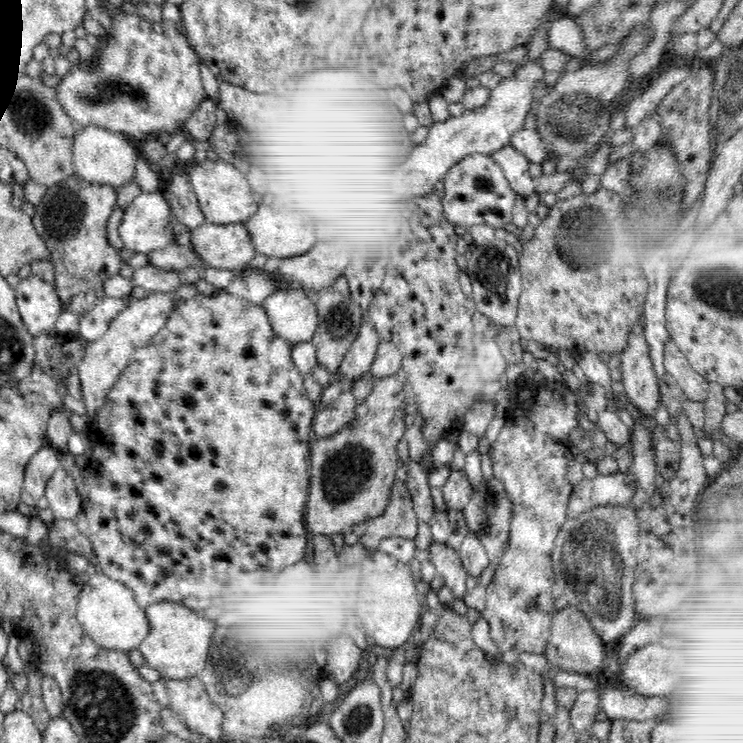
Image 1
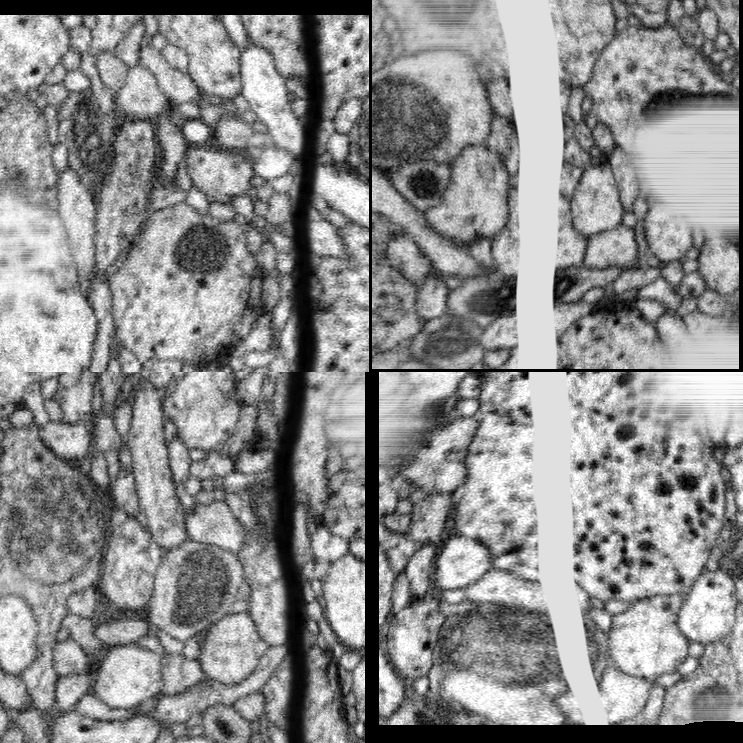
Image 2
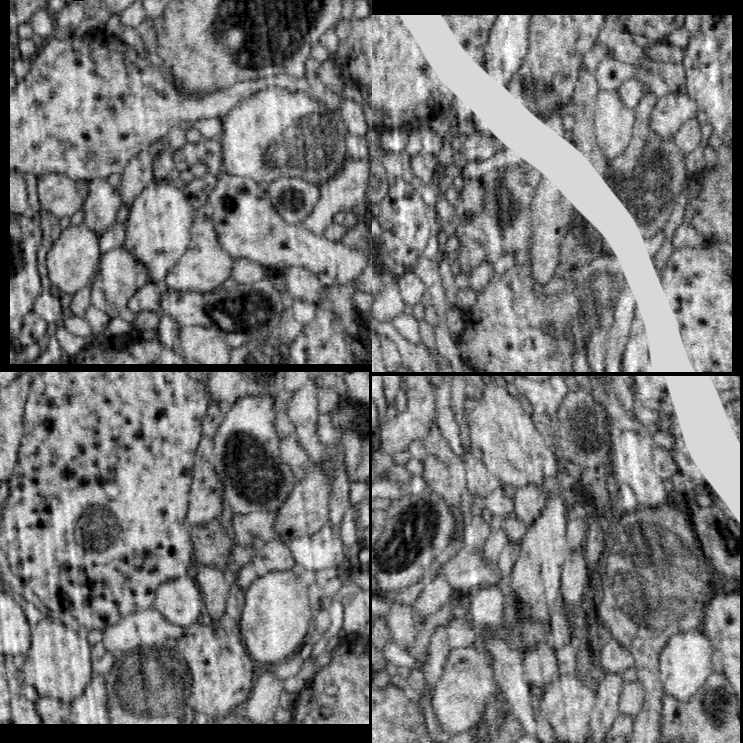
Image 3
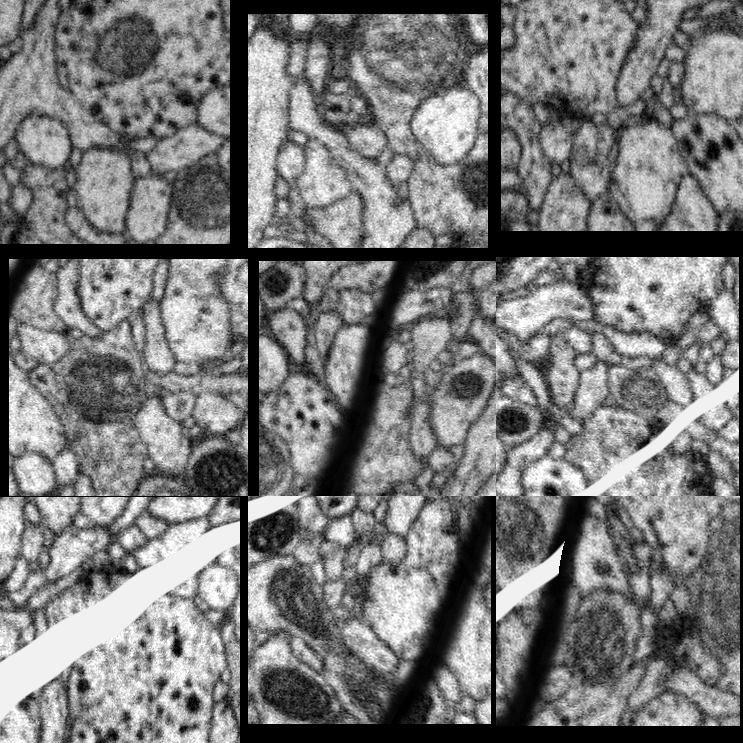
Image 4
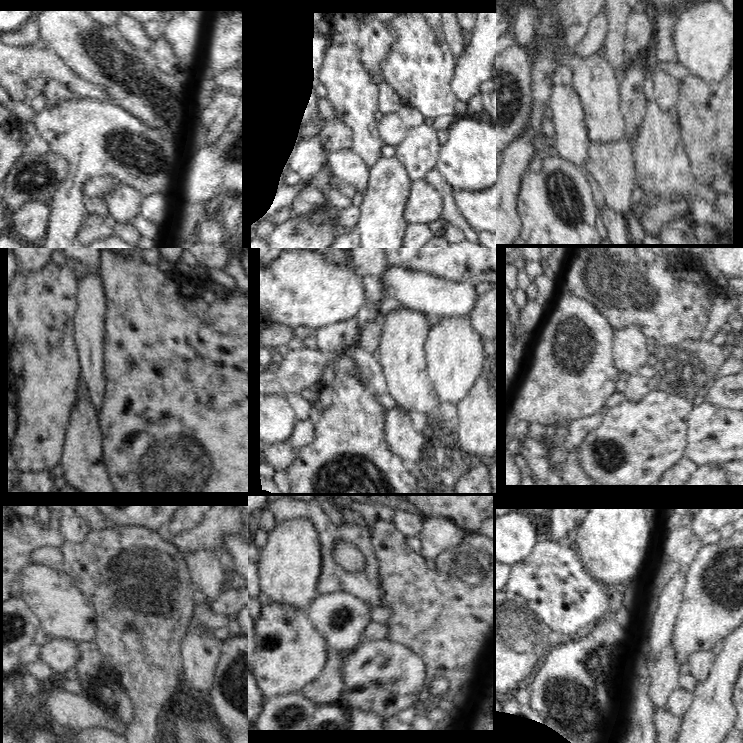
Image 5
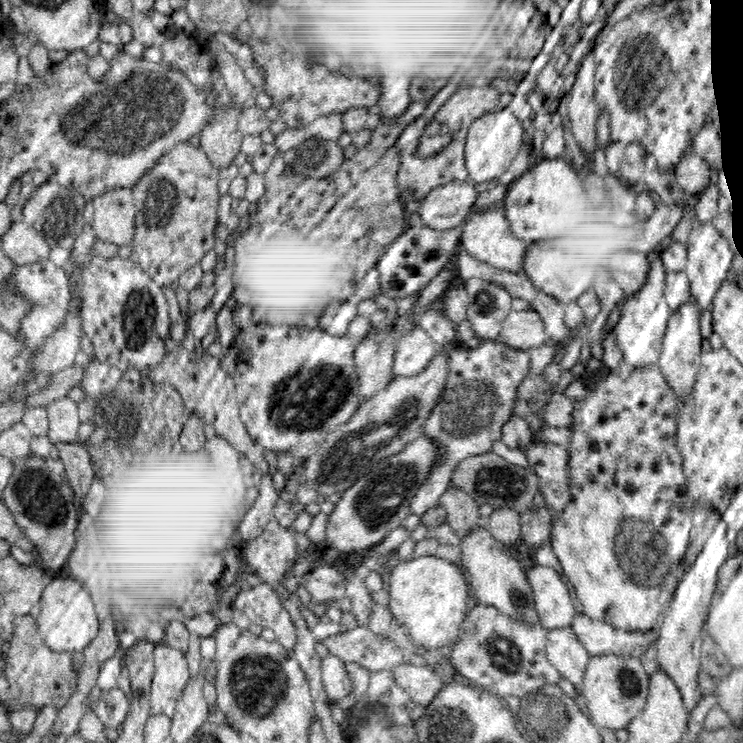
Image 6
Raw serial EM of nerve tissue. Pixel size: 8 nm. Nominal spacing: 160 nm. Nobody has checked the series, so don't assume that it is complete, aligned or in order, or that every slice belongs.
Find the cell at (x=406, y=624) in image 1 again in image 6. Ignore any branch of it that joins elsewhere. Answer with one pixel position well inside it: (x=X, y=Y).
(x=428, y=594)

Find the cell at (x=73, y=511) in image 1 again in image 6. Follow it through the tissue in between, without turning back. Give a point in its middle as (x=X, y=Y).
(x=721, y=430)

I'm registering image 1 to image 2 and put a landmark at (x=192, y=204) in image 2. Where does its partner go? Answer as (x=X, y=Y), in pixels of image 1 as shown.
(x=599, y=187)

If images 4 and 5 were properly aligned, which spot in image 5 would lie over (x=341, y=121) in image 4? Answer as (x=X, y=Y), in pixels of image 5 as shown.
(x=621, y=49)

